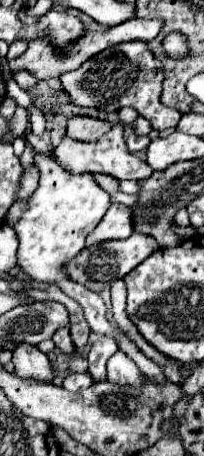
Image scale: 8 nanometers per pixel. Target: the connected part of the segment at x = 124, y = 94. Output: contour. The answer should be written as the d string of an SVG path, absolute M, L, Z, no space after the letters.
M126 41L104 49L86 61L80 69L64 73L60 77L62 87L70 95L72 103L84 107L102 107L104 111L114 111L122 107L134 107L142 117L146 117L154 129L174 129L180 121L179 111L160 103L160 93L164 81L164 66L152 55L144 41Z

